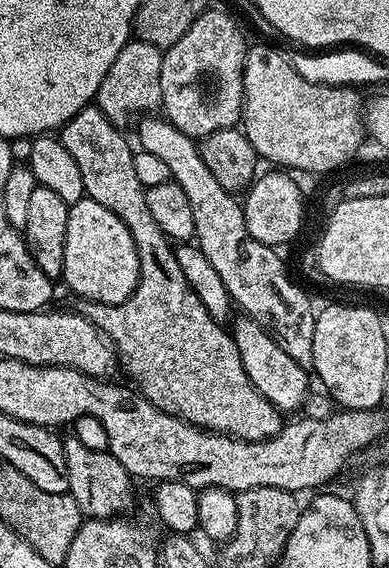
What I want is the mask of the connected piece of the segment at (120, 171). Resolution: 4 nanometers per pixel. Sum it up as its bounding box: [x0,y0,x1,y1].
[58,106,282,442]

